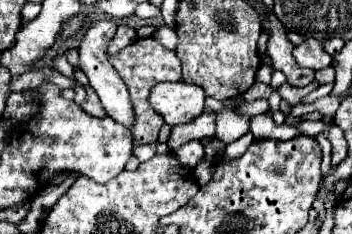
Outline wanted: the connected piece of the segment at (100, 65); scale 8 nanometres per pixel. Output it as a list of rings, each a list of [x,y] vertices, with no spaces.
[[[96,21],[92,23],[92,27],[88,27],[84,39],[82,39],[82,45],[78,49],[80,53],[80,65],[82,65],[82,71],[86,73],[90,85],[94,87],[96,95],[100,97],[100,103],[102,103],[102,109],[108,117],[112,117],[116,123],[124,125],[126,129],[130,129],[134,125],[134,109],[132,109],[132,103],[130,103],[130,95],[128,95],[128,87],[124,85],[124,81],[120,79],[120,75],[116,73],[116,69],[108,63],[108,57],[106,57],[106,47],[110,43],[110,39],[114,37],[116,33],[116,23],[114,21]]]

